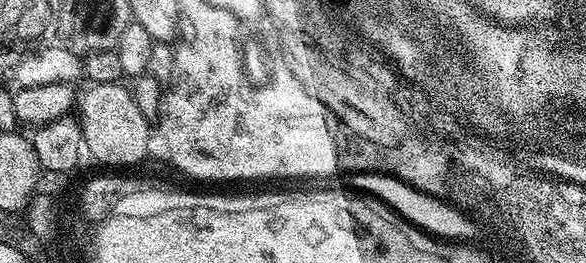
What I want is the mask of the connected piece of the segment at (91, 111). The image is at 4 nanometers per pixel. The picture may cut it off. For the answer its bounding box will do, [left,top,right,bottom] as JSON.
[77,83,153,170]

